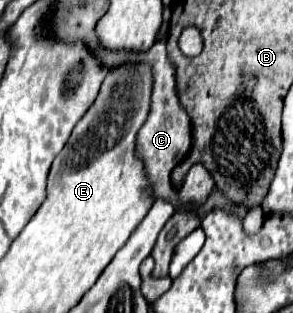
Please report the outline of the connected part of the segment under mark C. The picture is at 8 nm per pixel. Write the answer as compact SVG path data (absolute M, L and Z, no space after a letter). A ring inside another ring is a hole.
M164 22L156 36L156 40L159 41L156 41L150 50L144 52L146 62L152 64L152 70L154 70L154 90L152 90L150 116L142 126L142 130L138 132L138 142L136 142L138 154L144 160L146 174L150 176L156 198L168 198L168 178L170 178L170 172L174 170L174 164L178 164L178 154L182 162L182 158L186 158L186 154L190 152L190 118L178 102L174 66L166 58L166 36L168 36L168 24Z

